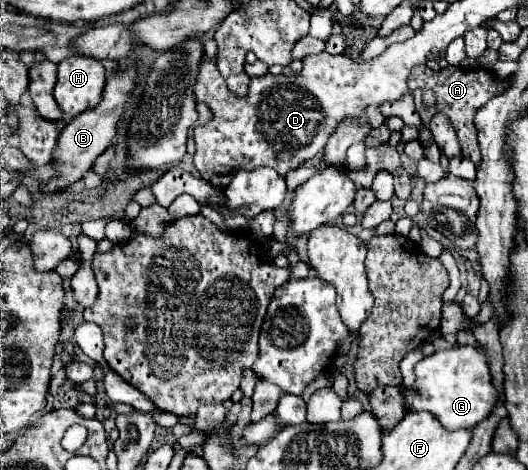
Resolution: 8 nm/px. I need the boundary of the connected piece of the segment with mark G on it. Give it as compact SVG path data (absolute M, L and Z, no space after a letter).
M452 346L448 350L438 350L432 356L420 360L414 368L416 384L414 394L406 394L408 410L428 410L432 412L446 430L472 428L482 422L494 410L500 392L496 390L490 374L488 354L480 346Z

